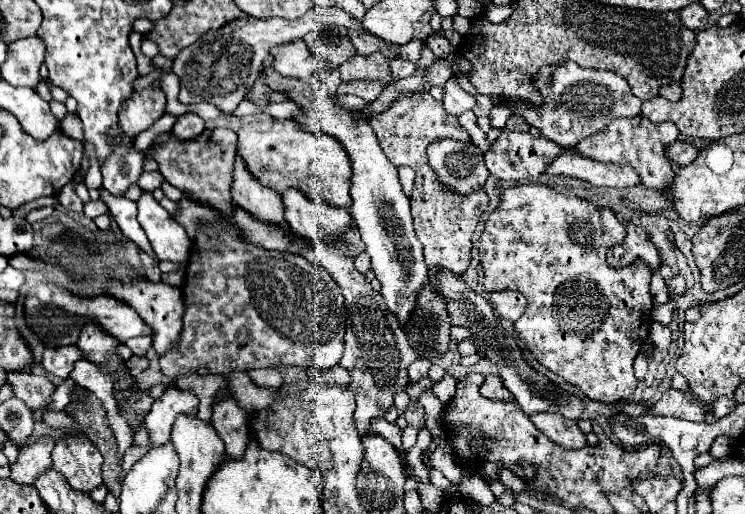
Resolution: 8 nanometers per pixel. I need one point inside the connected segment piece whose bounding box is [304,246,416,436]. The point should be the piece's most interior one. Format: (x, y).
(377, 354)

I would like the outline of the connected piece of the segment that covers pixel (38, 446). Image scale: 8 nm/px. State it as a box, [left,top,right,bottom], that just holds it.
[10,438,54,484]

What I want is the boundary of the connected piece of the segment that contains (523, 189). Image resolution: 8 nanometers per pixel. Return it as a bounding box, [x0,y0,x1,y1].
[478,184,652,402]

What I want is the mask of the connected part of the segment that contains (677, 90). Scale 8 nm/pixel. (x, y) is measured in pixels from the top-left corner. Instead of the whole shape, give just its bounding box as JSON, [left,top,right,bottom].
[660,82,682,100]

